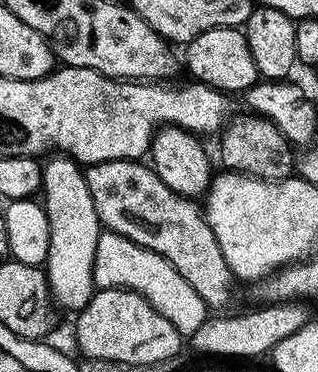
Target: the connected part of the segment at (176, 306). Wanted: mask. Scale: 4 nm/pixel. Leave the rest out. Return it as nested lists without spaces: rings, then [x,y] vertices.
[[[103,230],[98,239],[94,258],[94,286],[98,289],[123,287],[140,293],[140,297],[144,297],[148,305],[160,313],[160,317],[168,317],[168,321],[172,321],[172,325],[176,325],[184,337],[192,337],[208,317],[208,308],[200,293],[196,293],[196,289],[192,289],[192,285],[188,285],[188,281],[176,273],[166,258],[128,241],[128,237],[120,237],[114,231]]]

